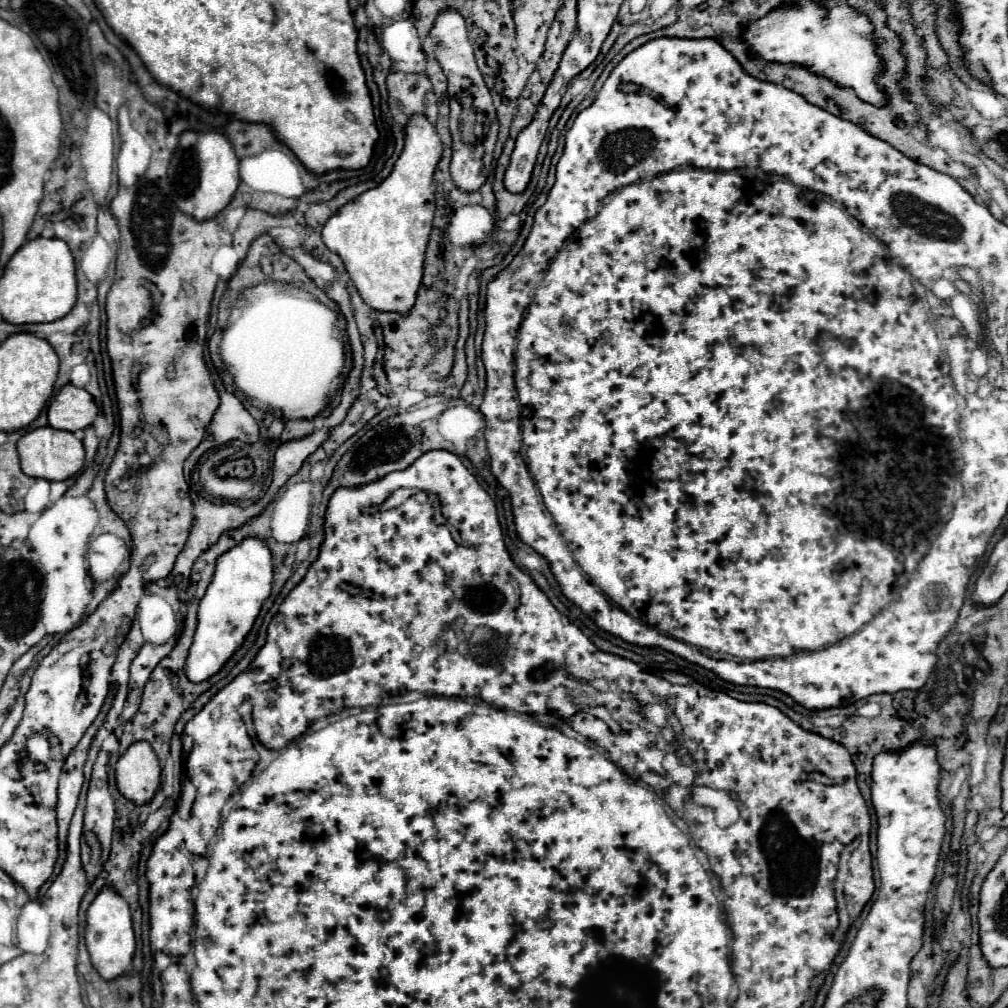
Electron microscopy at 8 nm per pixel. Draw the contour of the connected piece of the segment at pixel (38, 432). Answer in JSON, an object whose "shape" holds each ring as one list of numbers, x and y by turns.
{"shape":[[51,426,35,428,19,438,17,442,19,458,21,458,21,470,27,476,33,478,45,478,45,480,67,480,75,476,85,462,85,450,81,440,73,436,73,432,67,430,55,430]]}

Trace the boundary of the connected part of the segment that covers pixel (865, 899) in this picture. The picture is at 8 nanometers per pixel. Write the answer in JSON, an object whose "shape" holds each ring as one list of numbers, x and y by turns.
{"shape":[[862,835,860,840,860,845,849,859,849,871,843,891,844,897,847,898,847,910,851,920,855,920,861,914,863,906,869,902,874,892,873,858,869,849,869,835]]}

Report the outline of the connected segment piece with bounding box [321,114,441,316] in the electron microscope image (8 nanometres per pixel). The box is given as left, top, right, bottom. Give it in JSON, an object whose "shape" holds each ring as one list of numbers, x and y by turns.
{"shape":[[415,114,405,128,405,148,387,180,343,206,323,226,325,246,339,254,363,302,377,312,407,316,415,306,423,280,423,262,435,214,433,174,441,160,441,140,435,126]]}

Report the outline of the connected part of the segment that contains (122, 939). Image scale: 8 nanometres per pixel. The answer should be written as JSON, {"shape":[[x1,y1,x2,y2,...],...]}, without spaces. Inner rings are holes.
{"shape":[[103,890,103,894,99,894,95,902,89,906,85,942,91,956,91,964,101,974,103,980,107,982,115,980,117,976,131,970,131,962,133,962,135,946,137,946,131,912,129,912,127,902,123,902,123,898,119,898,119,894,115,894,113,890]]}

